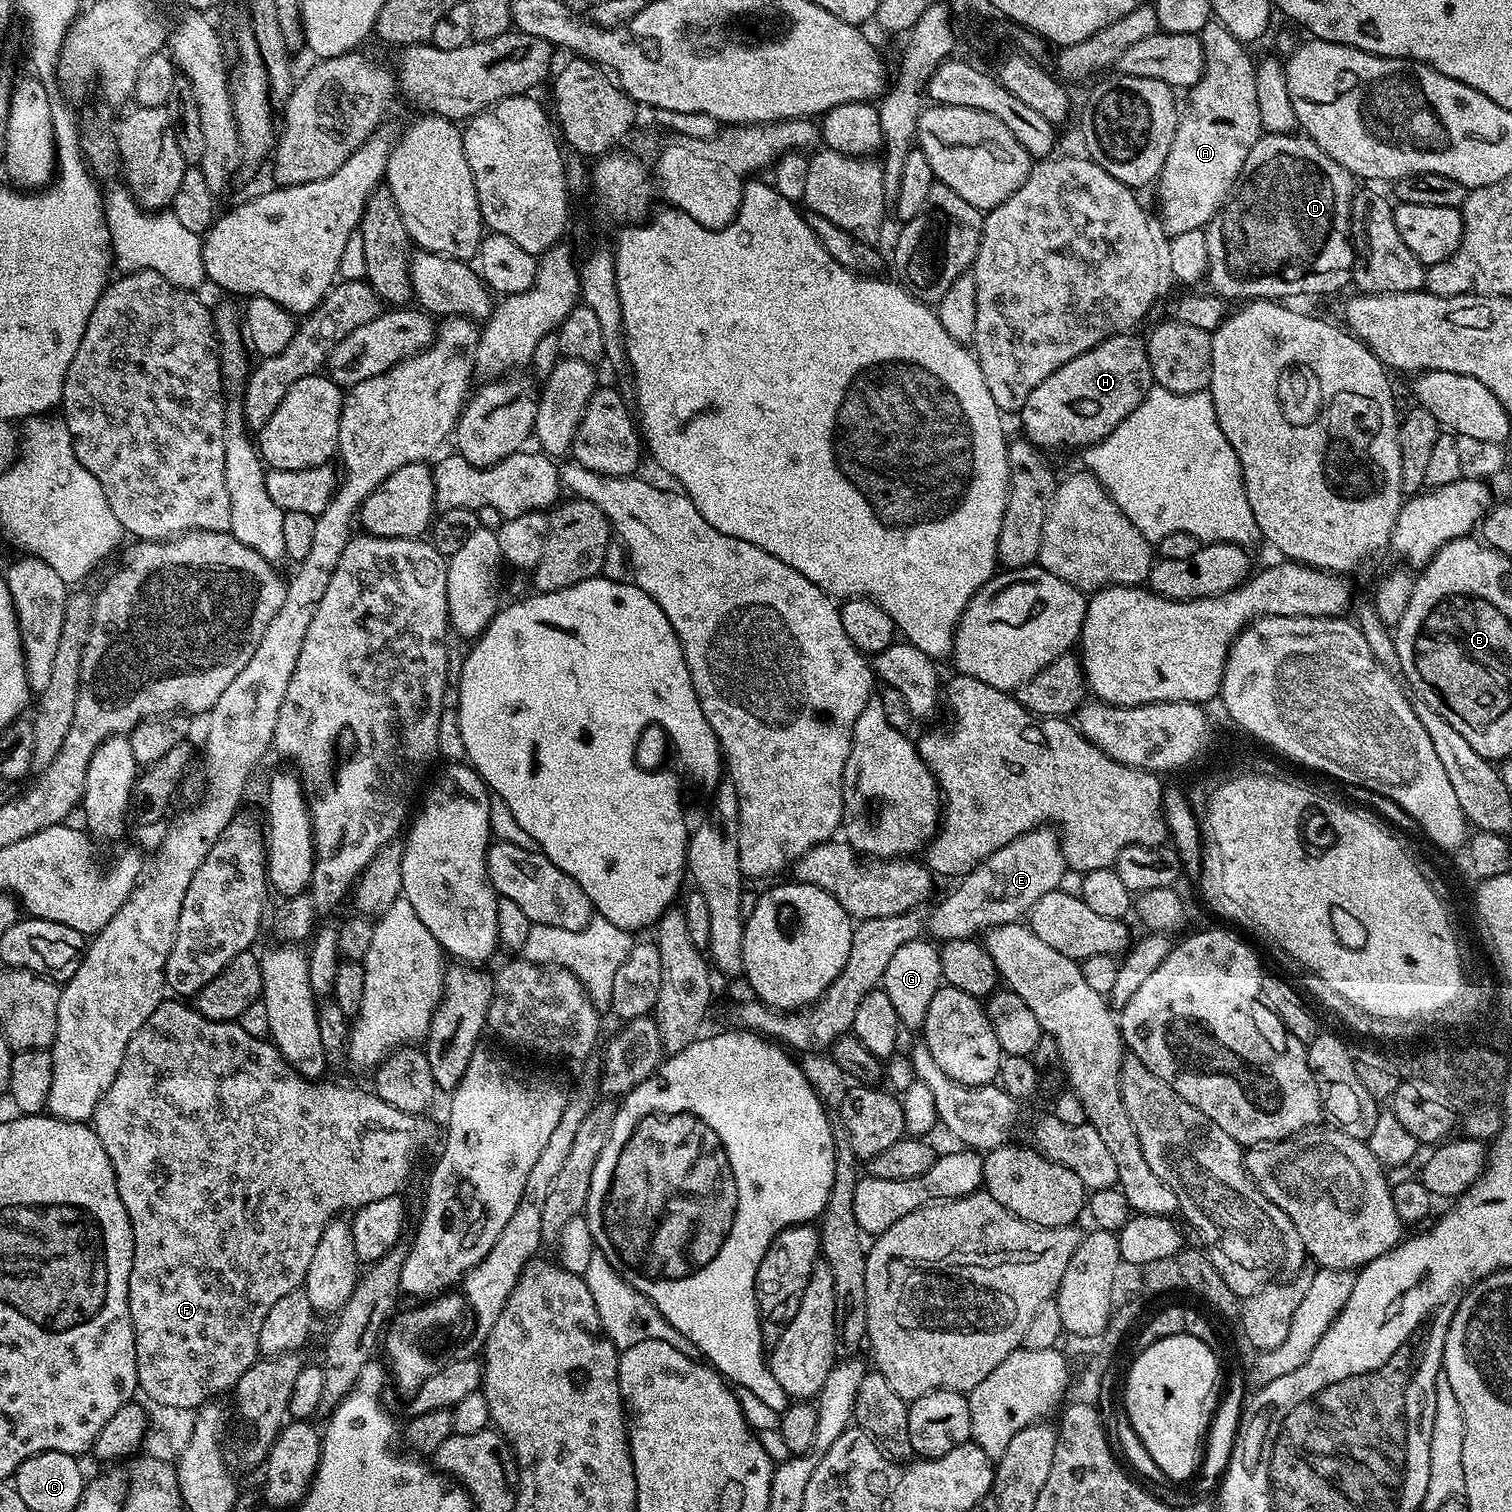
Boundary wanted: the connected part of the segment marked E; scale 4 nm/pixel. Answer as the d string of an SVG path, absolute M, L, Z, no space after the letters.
M1051 827L1024 832L1014 838L1014 842L990 854L990 858L957 883L960 885L932 913L927 913L927 935L936 942L971 940L989 928L1017 923L1032 911L1034 902L1038 902L1042 894L1050 894L1061 887L1065 871L1060 838Z

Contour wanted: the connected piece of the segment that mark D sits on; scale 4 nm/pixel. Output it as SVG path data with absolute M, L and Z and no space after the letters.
M1270 133L1267 134L1266 140L1273 144L1273 148L1264 148L1265 146L1257 146L1250 150L1250 154L1246 154L1246 162L1242 166L1240 176L1236 180L1236 187L1228 194L1228 199L1224 201L1223 207L1218 209L1214 214L1214 218L1206 226L1204 237L1206 238L1206 250L1208 251L1208 271L1206 273L1206 284L1209 284L1213 293L1219 294L1229 302L1247 302L1249 300L1274 300L1279 301L1281 298L1288 298L1284 296L1304 296L1313 292L1316 296L1324 296L1327 292L1336 292L1339 288L1349 287L1352 284L1352 199L1355 198L1358 191L1357 181L1354 179L1351 172L1348 172L1342 166L1338 166L1338 162L1334 162L1334 158L1330 158L1330 154L1326 154L1317 144L1311 143L1307 136L1303 134L1293 133Z

